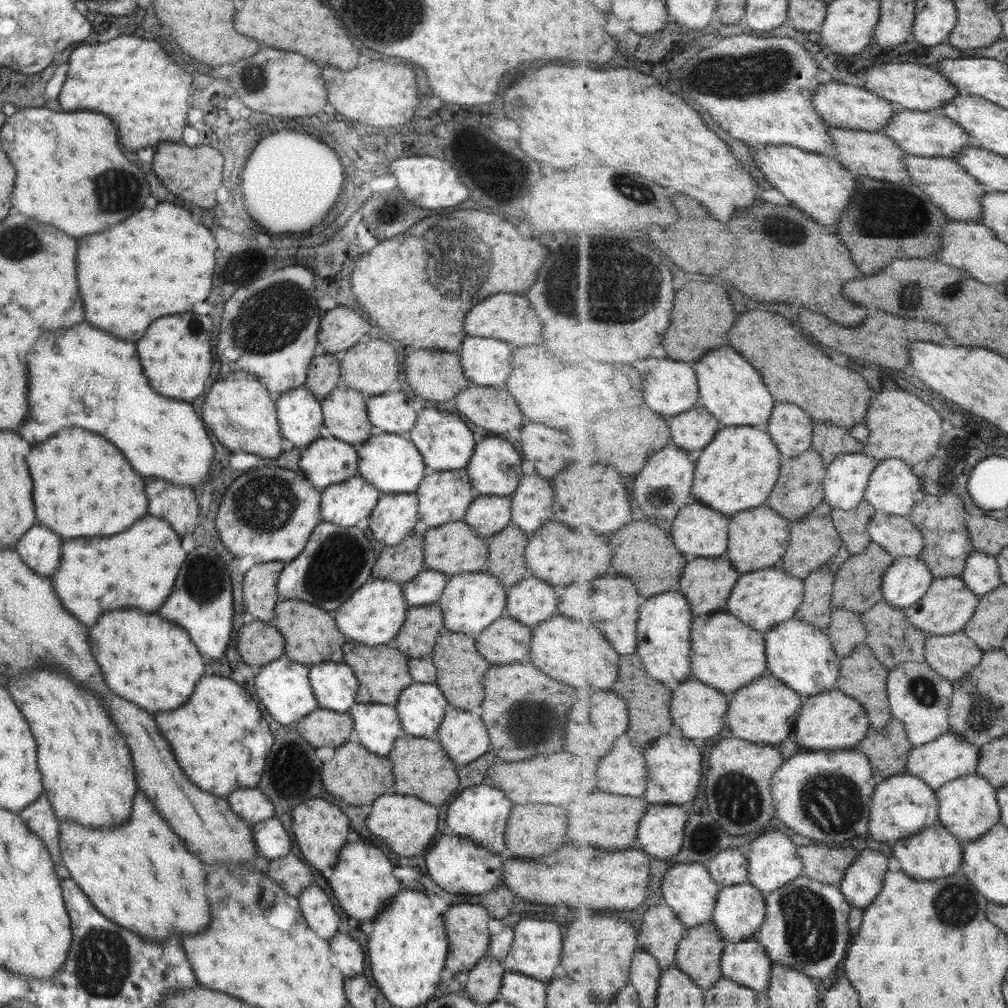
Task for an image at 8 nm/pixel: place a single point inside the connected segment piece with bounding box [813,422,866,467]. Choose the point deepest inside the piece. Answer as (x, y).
(830, 441)

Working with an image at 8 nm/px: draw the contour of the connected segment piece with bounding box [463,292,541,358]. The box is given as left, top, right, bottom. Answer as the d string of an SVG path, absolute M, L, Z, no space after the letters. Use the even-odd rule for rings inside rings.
M513 293L505 296L487 296L483 302L473 306L467 316L465 316L465 334L475 334L475 336L487 336L487 338L497 339L507 344L509 356L513 358L513 352L517 348L531 348L535 340L539 340L541 334L541 324L529 306L529 302L523 298L522 294ZM511 342L511 344L509 344Z

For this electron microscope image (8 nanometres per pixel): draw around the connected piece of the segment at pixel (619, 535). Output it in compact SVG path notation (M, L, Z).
M639 522L639 524L627 524L625 528L621 528L619 532L611 534L611 548L615 552L615 560L613 560L613 568L619 570L621 576L629 576L643 598L652 597L673 590L673 586L677 588L682 576L684 568L688 566L689 556L685 558L673 544L673 540L669 538L669 534L665 530L661 530L659 526L653 526L649 522Z

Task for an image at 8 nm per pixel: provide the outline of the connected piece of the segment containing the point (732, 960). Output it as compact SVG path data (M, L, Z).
M728 941L722 958L722 972L728 979L763 993L770 987L774 963L765 945L759 941Z

